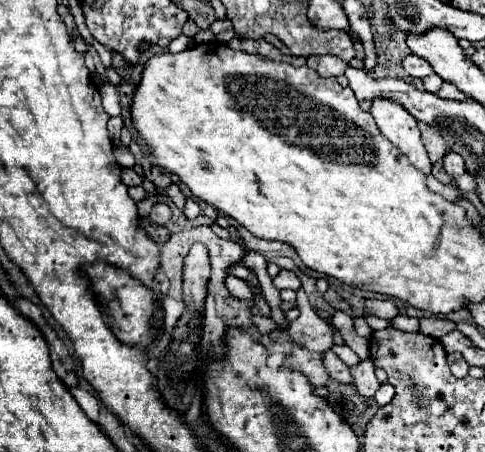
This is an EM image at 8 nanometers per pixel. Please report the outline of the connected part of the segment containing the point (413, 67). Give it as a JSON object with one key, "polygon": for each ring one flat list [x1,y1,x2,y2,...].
{"polygon":[[409,54,403,60,403,68,409,76,415,76,415,78,425,78,431,74,431,64,427,64,427,60,419,60,419,56,415,54]]}

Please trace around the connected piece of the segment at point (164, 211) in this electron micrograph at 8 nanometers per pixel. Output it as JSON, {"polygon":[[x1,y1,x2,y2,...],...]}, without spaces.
{"polygon":[[156,203,148,218,154,224,166,225,170,221,171,216,172,212,168,205,164,203]]}

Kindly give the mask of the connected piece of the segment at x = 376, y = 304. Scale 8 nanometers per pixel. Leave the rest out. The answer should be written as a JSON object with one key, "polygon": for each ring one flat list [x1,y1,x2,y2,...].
{"polygon":[[367,300,365,312,371,312,371,314,385,318,385,320,393,320,395,316,399,316,399,310,391,300]]}

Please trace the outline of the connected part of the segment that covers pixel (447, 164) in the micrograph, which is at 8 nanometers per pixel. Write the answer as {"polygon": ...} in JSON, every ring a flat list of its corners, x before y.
{"polygon":[[447,152,443,158,443,168,451,178,457,178,461,174,465,174,465,164,463,158,457,152]]}

